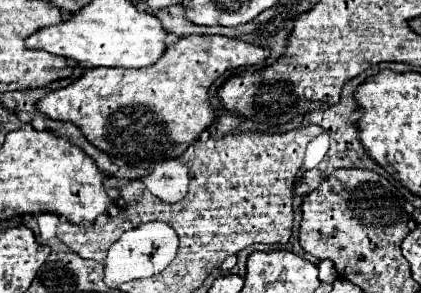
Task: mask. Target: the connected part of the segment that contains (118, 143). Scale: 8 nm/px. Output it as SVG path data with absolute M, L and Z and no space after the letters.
M186 35L176 43L168 45L164 57L160 57L154 65L142 69L110 69L110 67L94 67L86 69L76 81L68 87L54 89L44 95L36 109L60 121L72 121L82 129L86 139L94 143L98 149L108 153L110 157L118 157L130 161L130 165L146 165L158 163L166 159L174 159L186 151L190 143L198 139L198 135L214 121L214 111L208 103L208 87L228 69L234 67L250 67L258 65L268 57L268 51L238 39L222 37L222 35Z

